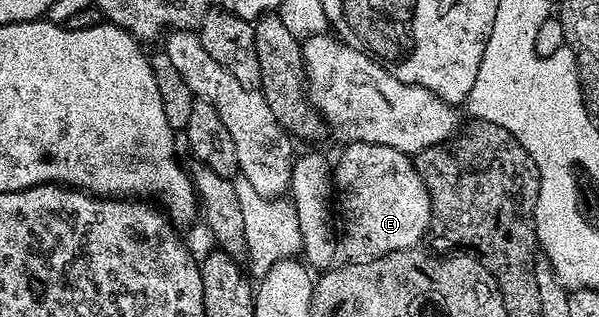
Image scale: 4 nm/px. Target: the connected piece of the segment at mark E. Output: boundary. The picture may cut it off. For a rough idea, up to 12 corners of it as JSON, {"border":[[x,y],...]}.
{"border":[[349,142],[333,162],[337,254],[369,264],[431,228],[412,155]]}

